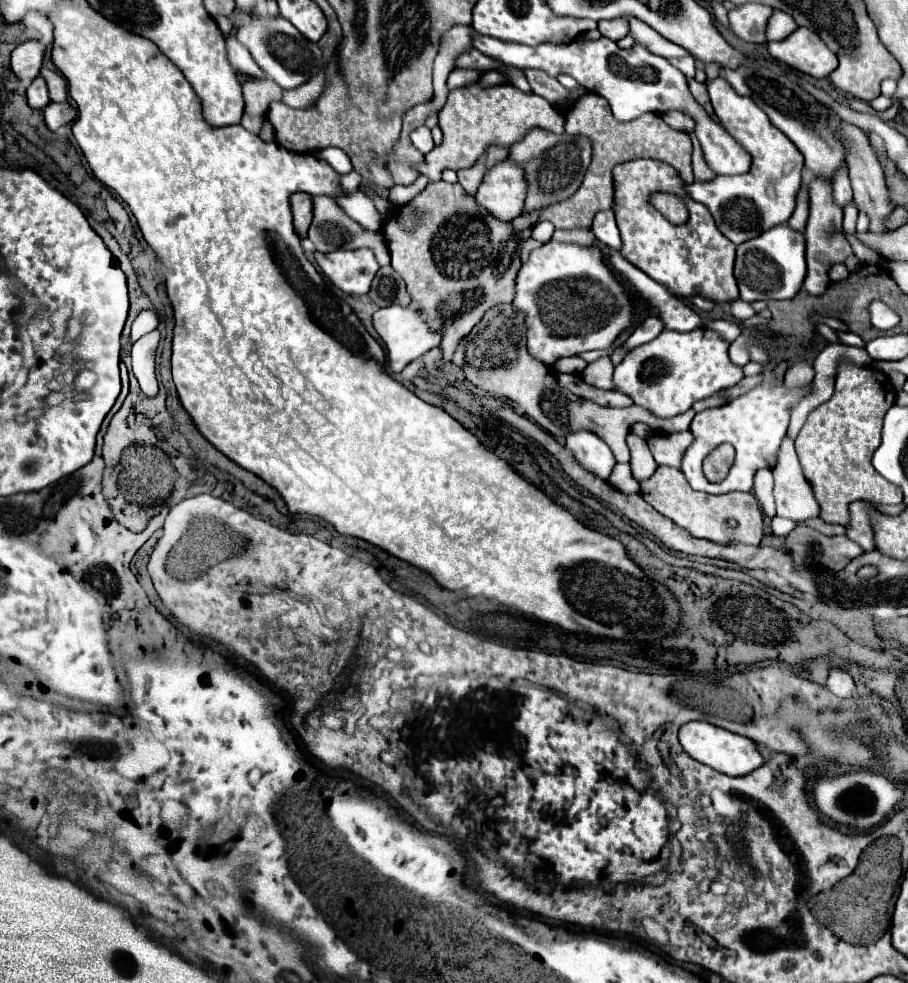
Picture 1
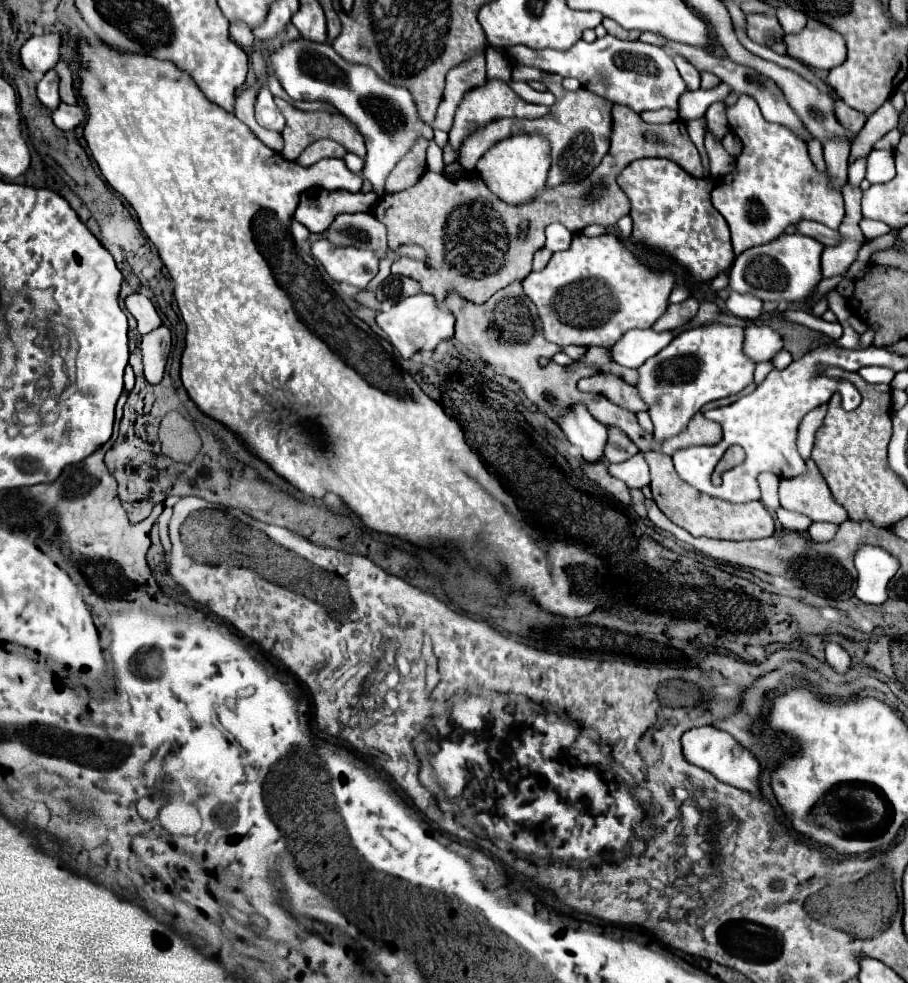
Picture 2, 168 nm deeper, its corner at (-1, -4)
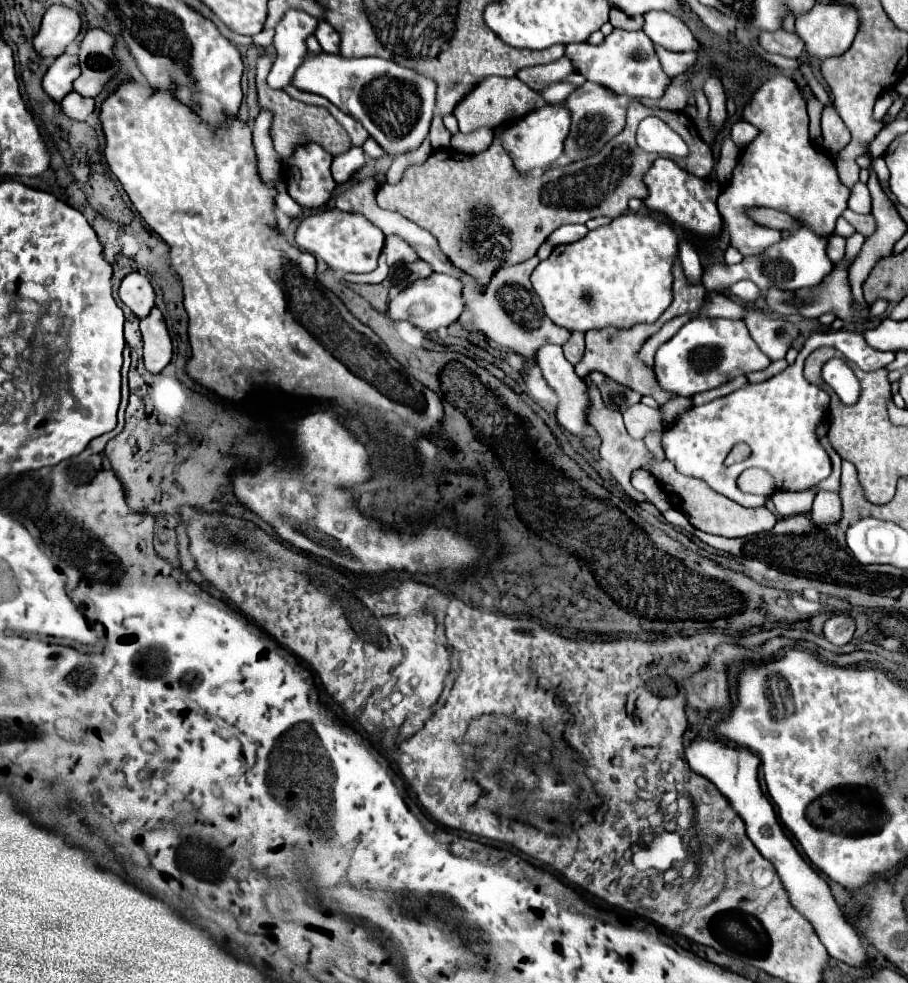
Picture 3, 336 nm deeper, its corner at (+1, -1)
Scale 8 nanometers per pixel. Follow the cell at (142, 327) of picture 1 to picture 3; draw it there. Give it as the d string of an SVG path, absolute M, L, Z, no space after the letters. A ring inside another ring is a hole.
M129 273L123 277L119 287L119 299L133 309L133 313L141 319L147 317L151 307L155 305L155 291L151 287L151 281L143 273Z

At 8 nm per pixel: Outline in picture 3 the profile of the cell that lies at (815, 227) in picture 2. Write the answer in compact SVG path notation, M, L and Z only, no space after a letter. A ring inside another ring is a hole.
M755 207L755 209L747 209L747 215L749 215L749 219L753 219L753 221L759 223L759 225L763 225L763 227L773 227L773 229L779 229L779 231L799 227L799 223L797 223L793 217L789 217L787 213L781 213L781 211L777 211L777 209Z

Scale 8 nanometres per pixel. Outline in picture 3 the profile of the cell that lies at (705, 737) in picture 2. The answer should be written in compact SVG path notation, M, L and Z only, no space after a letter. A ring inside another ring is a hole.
M695 739L685 749L685 757L689 761L689 767L695 773L707 777L721 791L721 795L729 801L729 805L733 805L733 811L745 823L747 837L753 841L753 845L759 849L759 853L767 861L773 863L773 867L777 869L781 883L789 895L791 905L797 911L801 911L807 921L811 921L811 925L813 925L819 941L825 945L827 953L839 961L861 967L867 961L867 953L865 953L865 947L863 947L857 931L845 919L843 911L839 909L837 901L833 899L833 893L831 893L827 881L799 855L793 841L785 835L781 823L777 821L771 801L763 795L763 791L759 787L759 781L757 781L759 757L743 747L729 747L721 741L703 741L703 739Z

